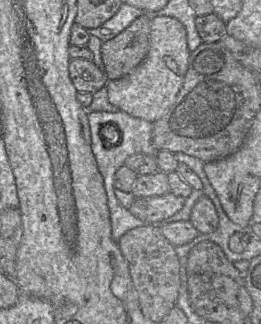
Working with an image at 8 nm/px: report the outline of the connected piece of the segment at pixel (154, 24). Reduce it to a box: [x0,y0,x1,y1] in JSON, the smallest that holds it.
[107,17,190,123]

